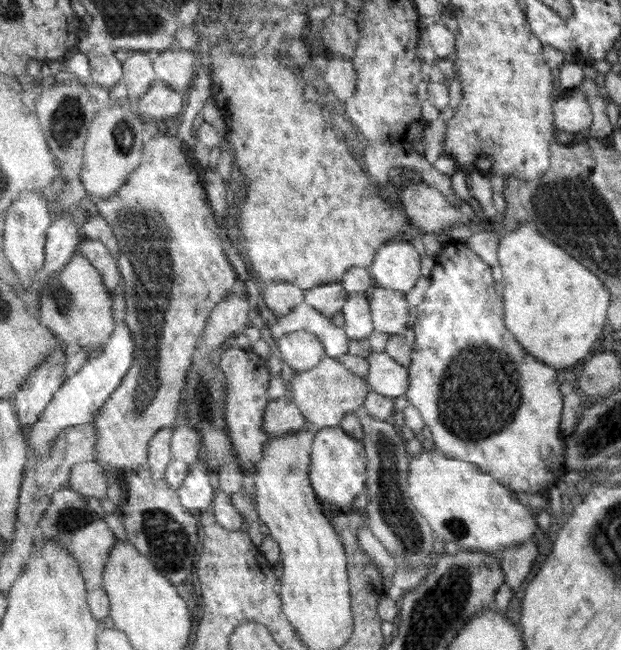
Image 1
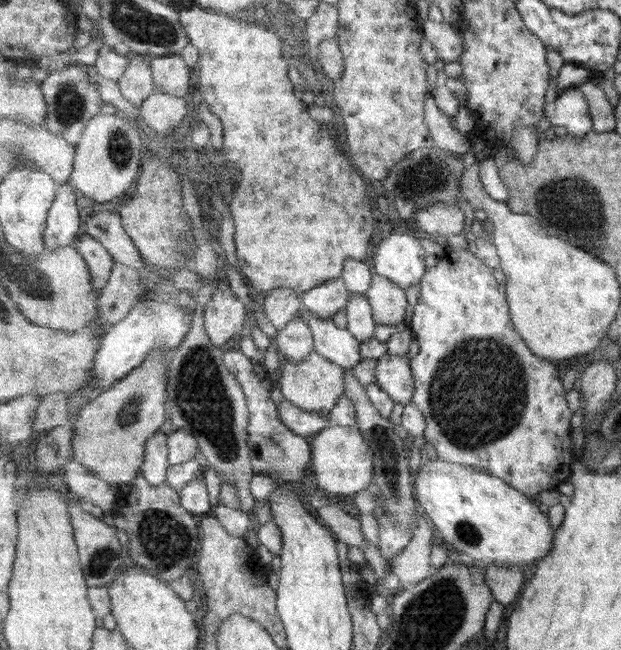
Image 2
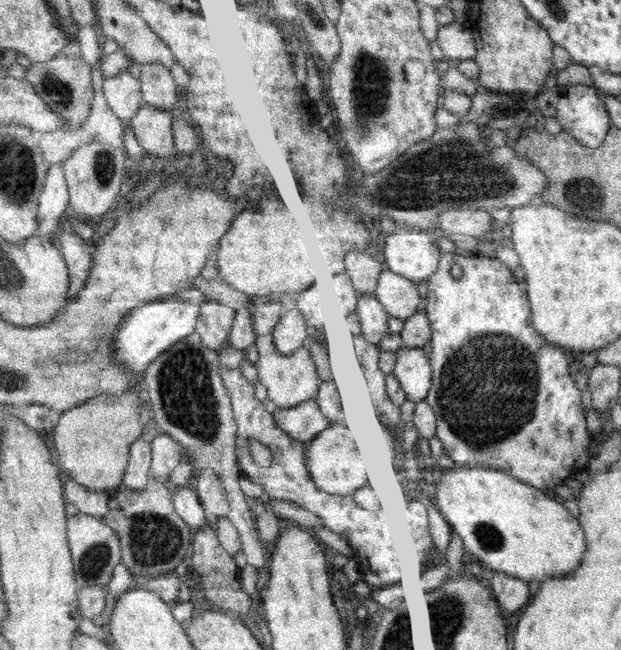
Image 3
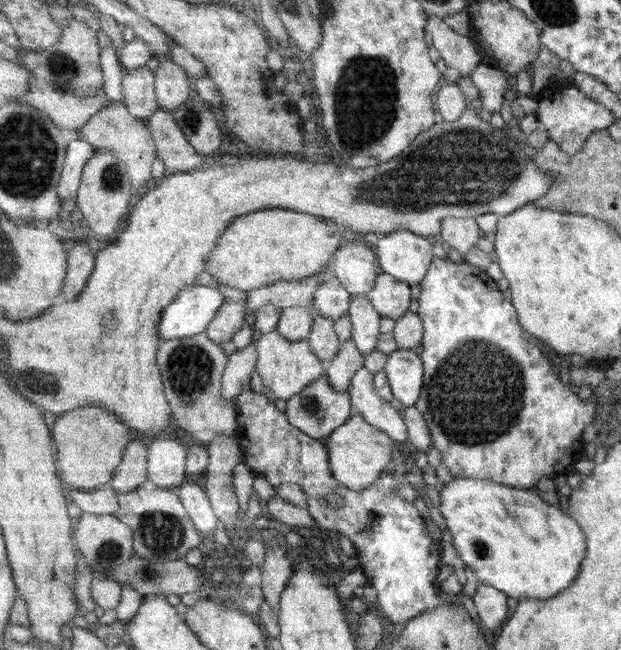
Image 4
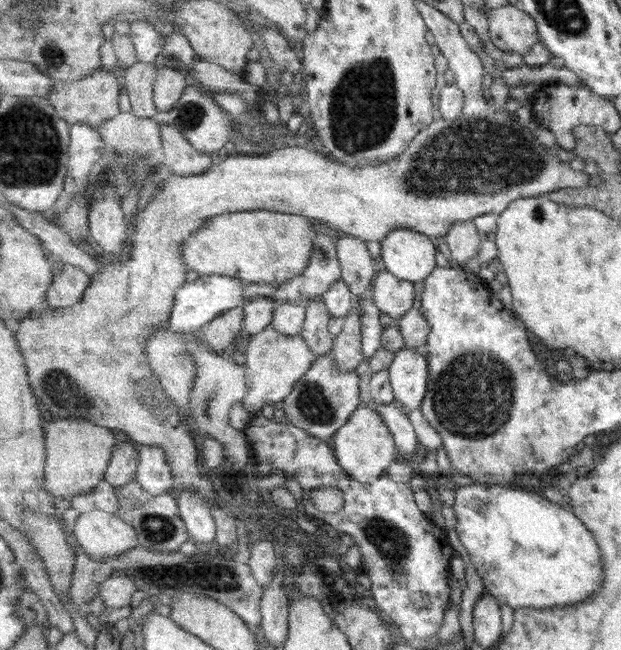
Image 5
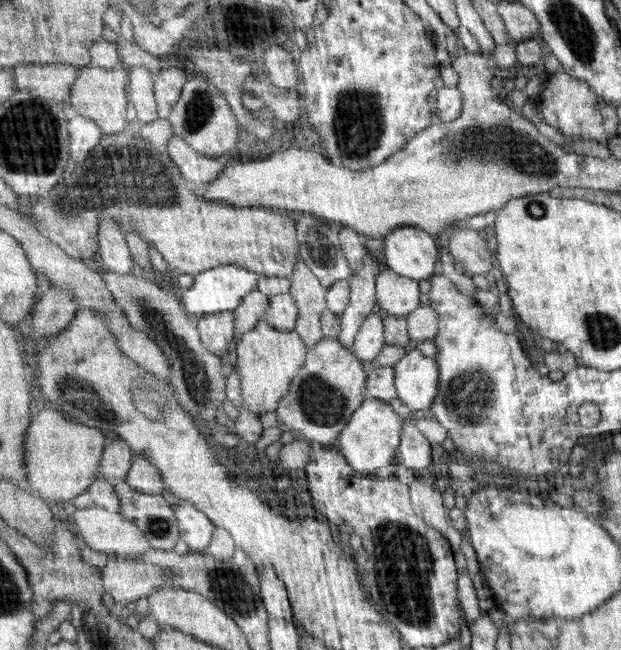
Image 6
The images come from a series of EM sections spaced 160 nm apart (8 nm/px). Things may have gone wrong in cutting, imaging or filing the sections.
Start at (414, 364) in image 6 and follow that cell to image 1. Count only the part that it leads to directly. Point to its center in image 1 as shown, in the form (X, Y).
(388, 377)

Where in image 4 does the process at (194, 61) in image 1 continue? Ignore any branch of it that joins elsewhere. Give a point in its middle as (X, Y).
(172, 83)

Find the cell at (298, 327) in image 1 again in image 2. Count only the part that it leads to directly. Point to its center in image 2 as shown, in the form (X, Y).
(339, 346)

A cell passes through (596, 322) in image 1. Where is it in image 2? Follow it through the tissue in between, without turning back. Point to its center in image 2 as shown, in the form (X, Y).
(563, 300)

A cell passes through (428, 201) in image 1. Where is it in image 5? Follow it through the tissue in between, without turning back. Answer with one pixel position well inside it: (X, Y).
(465, 239)

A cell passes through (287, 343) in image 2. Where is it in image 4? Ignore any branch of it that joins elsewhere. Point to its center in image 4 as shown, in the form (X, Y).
(297, 323)

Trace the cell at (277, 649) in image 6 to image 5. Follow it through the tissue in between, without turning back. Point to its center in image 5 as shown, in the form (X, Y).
(275, 608)

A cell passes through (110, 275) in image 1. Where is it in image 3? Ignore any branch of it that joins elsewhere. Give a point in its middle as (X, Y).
(80, 257)

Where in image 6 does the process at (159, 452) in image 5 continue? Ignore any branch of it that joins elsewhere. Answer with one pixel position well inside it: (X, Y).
(146, 476)

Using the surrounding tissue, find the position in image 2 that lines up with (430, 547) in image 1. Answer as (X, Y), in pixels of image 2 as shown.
(430, 547)

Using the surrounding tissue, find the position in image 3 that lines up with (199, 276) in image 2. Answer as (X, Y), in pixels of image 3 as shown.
(190, 279)

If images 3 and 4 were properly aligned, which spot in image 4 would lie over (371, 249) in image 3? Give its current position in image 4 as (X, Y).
(365, 251)

